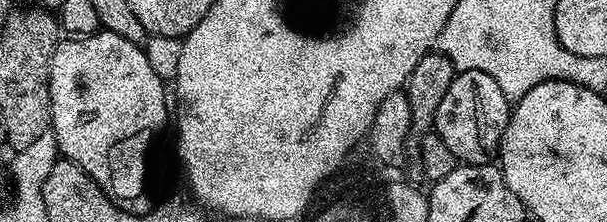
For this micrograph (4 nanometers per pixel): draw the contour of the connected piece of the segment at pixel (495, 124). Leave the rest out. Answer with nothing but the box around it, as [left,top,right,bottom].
[433,69,512,165]

